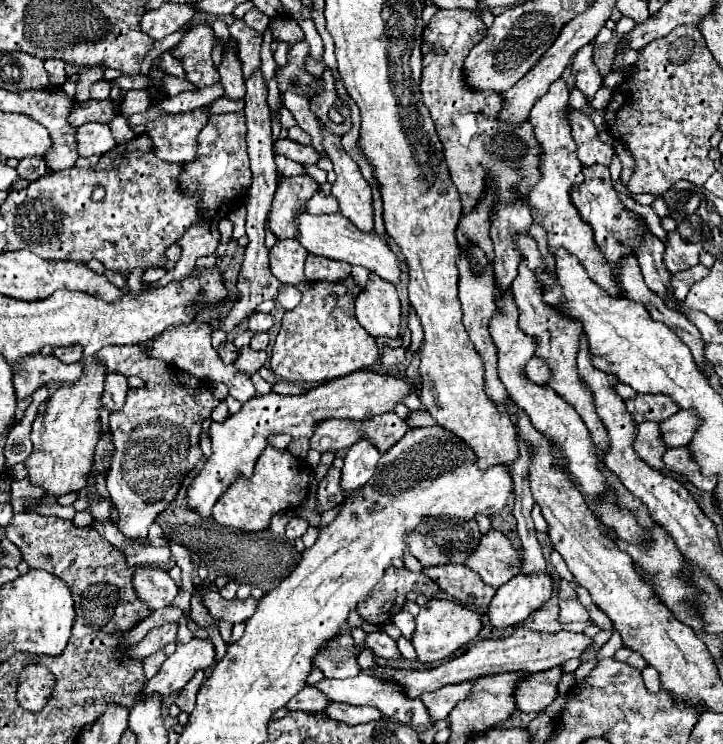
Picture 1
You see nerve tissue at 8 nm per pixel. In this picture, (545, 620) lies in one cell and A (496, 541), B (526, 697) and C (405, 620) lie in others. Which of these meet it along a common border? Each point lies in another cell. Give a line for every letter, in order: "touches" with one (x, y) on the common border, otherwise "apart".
A: apart
B: apart
C: apart

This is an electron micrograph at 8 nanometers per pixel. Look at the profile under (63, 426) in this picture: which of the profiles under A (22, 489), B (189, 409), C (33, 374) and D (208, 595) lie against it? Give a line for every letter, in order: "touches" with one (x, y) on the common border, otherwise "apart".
A: touches (35, 485)
B: touches (101, 362)
C: touches (78, 379)
D: apart

